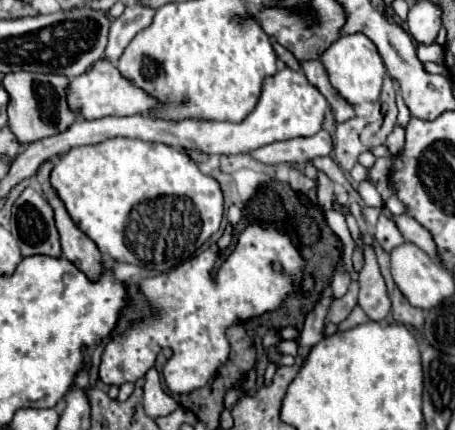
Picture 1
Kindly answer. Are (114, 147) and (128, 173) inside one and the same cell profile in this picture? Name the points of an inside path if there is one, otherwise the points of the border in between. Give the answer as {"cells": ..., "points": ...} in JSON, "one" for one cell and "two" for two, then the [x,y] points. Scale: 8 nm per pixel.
{"cells":"one","points":[[119,160]]}

